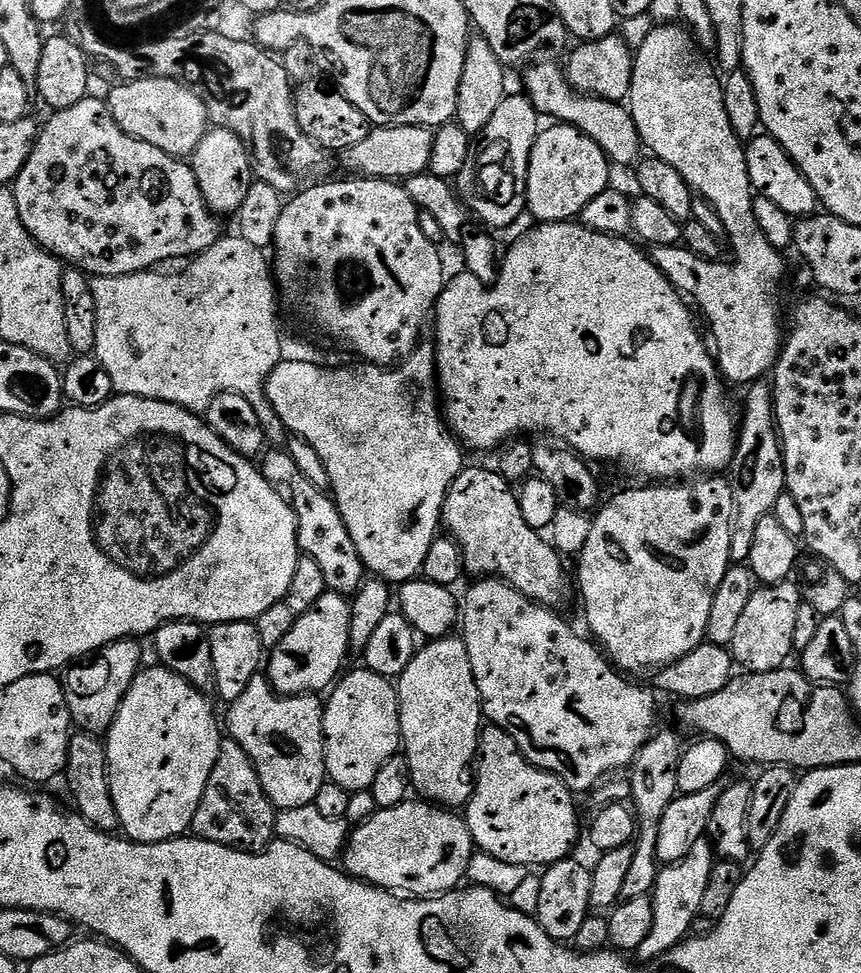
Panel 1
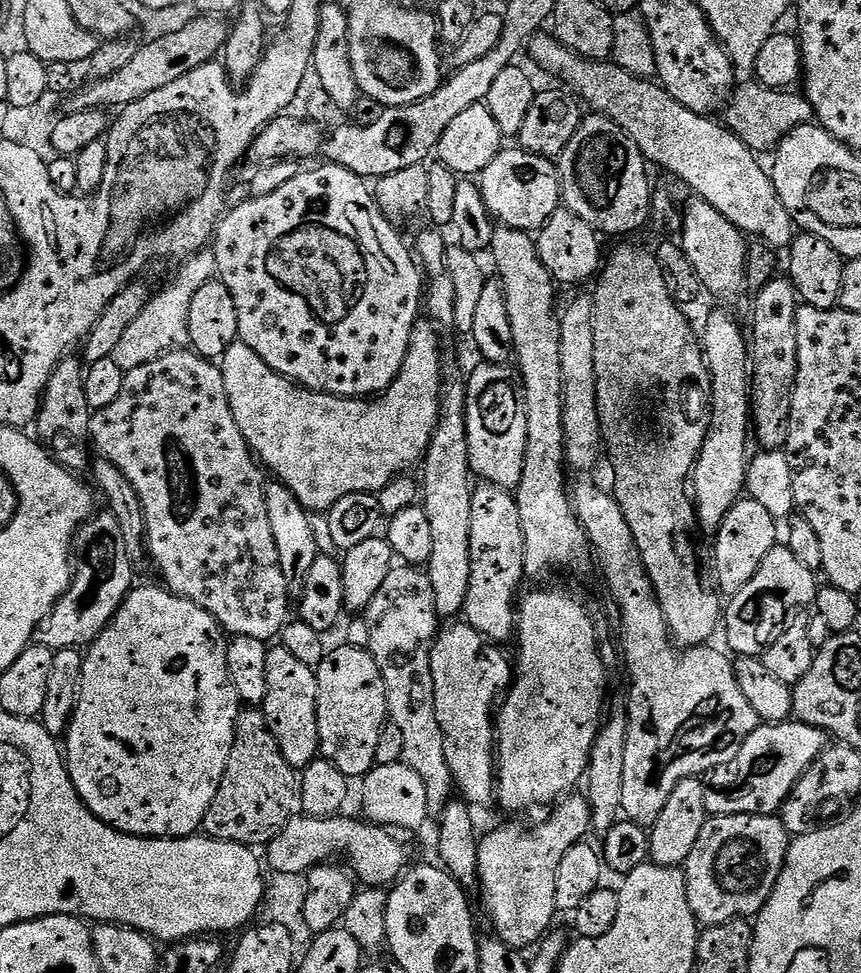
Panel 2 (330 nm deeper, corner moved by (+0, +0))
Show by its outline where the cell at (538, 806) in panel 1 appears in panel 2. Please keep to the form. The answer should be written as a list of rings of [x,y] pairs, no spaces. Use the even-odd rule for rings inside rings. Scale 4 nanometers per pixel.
[[[466,622],[449,624],[452,624],[449,628],[439,629],[430,645],[429,658],[433,671],[434,708],[442,730],[446,763],[455,791],[469,805],[493,803],[496,794],[494,705],[512,687],[514,668],[509,657],[508,660],[504,657],[499,643],[487,640]]]

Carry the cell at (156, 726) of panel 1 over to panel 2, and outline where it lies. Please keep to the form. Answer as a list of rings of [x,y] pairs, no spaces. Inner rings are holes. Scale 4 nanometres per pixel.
[[[133,587],[124,599],[118,614],[102,630],[102,634],[87,649],[80,675],[80,697],[76,700],[76,709],[68,721],[66,741],[66,763],[68,773],[86,805],[98,819],[103,820],[120,832],[128,832],[132,836],[149,838],[175,838],[190,836],[201,831],[206,810],[210,810],[210,802],[214,802],[214,794],[218,794],[218,786],[222,782],[222,774],[226,774],[226,762],[230,762],[230,750],[236,737],[236,723],[242,711],[238,698],[238,690],[234,690],[234,682],[230,678],[230,670],[226,662],[228,640],[220,623],[202,606],[190,602],[186,598],[169,592],[167,587],[140,588]]]

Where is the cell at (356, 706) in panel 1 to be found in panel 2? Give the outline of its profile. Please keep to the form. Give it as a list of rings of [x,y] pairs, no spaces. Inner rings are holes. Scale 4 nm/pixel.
[[[341,646],[333,652],[331,649],[314,671],[318,682],[319,755],[333,764],[343,776],[363,778],[377,765],[378,738],[382,738],[382,730],[390,720],[382,670],[368,648]]]

